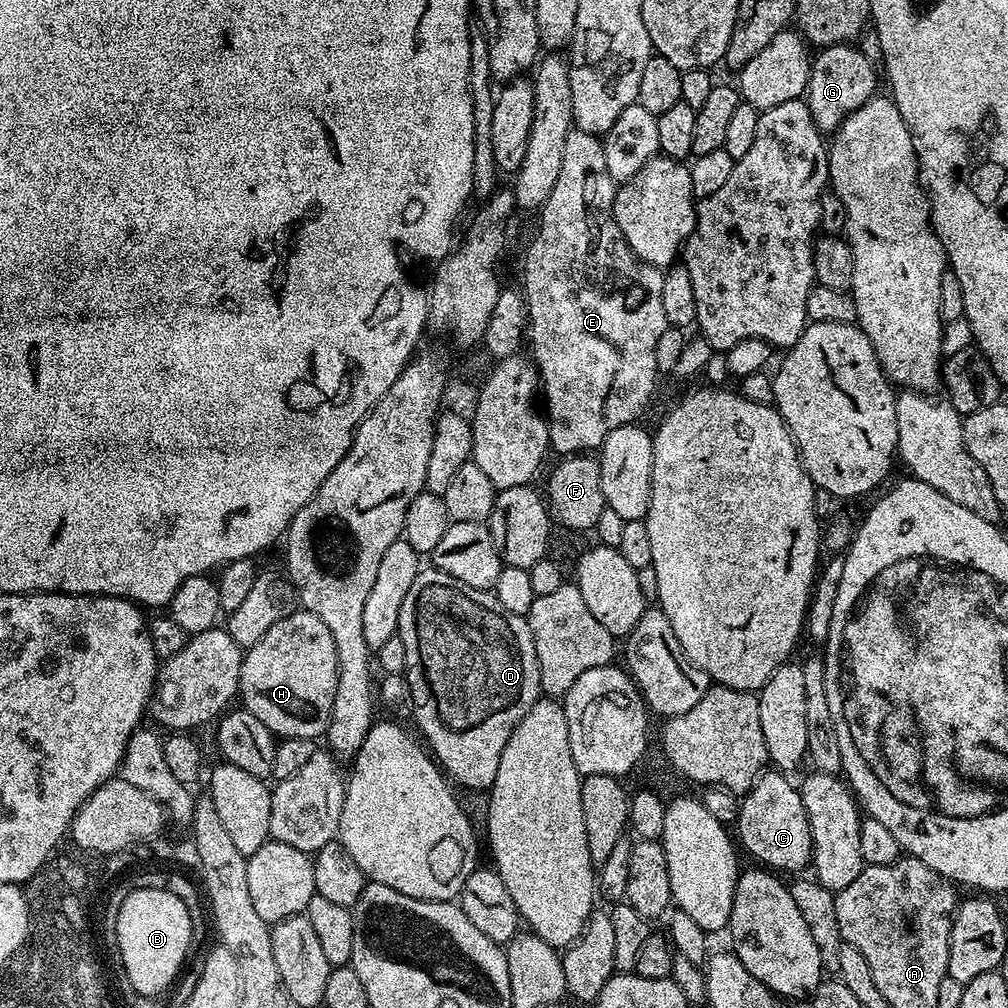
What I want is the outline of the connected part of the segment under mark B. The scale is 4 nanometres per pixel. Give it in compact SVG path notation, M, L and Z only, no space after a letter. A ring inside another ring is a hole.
M131 889L122 908L118 912L117 938L119 948L124 948L125 963L132 981L138 982L138 987L146 990L163 988L166 993L169 991L176 980L176 975L180 972L180 967L184 964L184 959L188 956L188 950L193 947L192 936L192 917L186 906L182 904L181 898L168 893L164 889Z

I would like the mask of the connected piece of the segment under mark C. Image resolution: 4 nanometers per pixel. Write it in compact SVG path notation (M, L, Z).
M779 770L761 772L754 786L743 793L739 801L734 832L736 829L739 847L743 851L745 848L756 862L780 874L800 874L804 867L807 869L812 863L812 827L799 787L788 780L791 779Z

